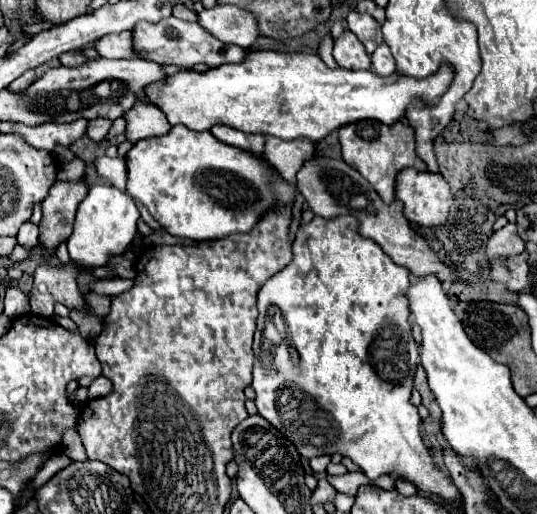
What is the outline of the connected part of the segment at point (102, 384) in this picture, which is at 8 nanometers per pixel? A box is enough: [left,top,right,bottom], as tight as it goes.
[88,376,112,398]

